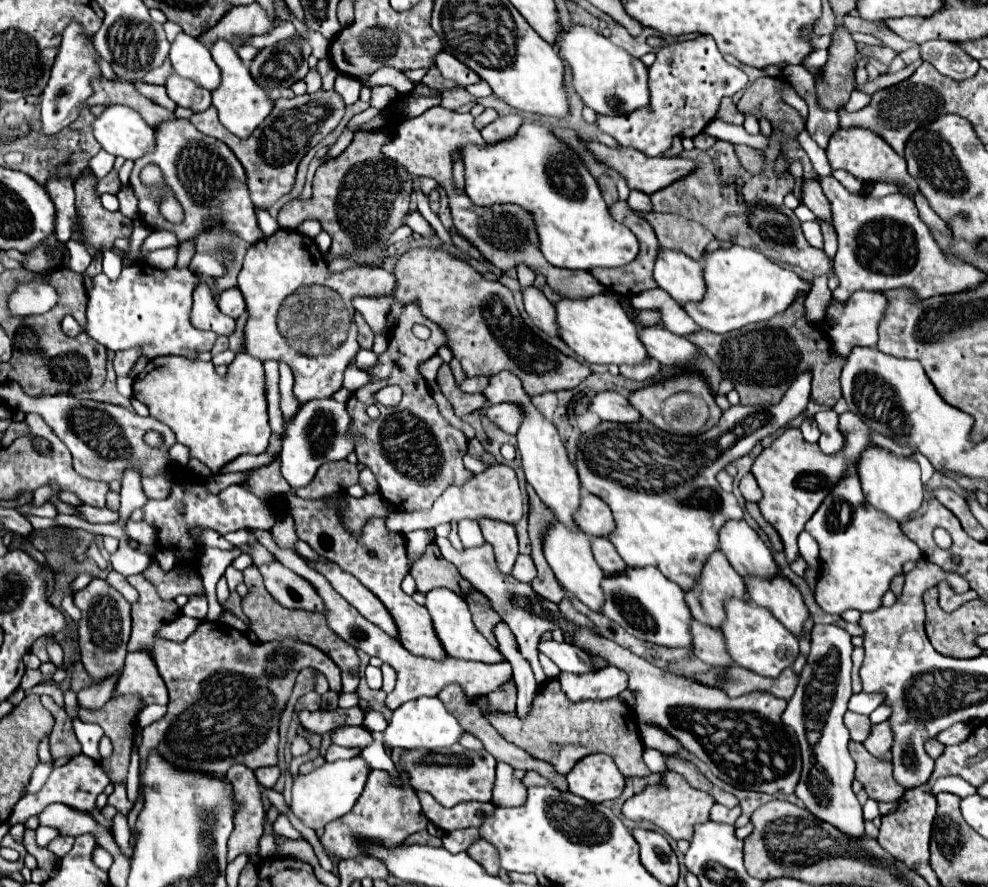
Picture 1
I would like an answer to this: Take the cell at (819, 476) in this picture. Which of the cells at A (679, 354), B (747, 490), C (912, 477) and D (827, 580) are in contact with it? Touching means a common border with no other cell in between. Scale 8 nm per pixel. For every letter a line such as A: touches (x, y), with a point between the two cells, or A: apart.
A: apart
B: touches (758, 486)
C: touches (860, 455)
D: touches (826, 495)

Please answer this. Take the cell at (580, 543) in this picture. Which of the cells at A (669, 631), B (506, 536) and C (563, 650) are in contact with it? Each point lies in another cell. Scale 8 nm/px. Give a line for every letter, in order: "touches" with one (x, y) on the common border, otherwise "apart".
A: touches (602, 592)
B: apart
C: apart

